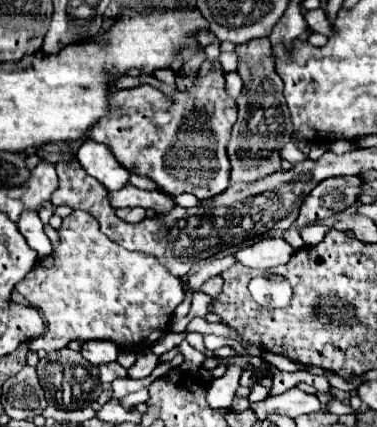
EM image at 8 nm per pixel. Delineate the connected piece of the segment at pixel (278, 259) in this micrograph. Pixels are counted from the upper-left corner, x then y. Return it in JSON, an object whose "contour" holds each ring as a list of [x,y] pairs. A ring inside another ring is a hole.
{"contour":[[[264,238],[236,252],[236,258],[248,268],[270,270],[274,266],[286,264],[296,252],[298,250],[292,248],[284,238]]]}

